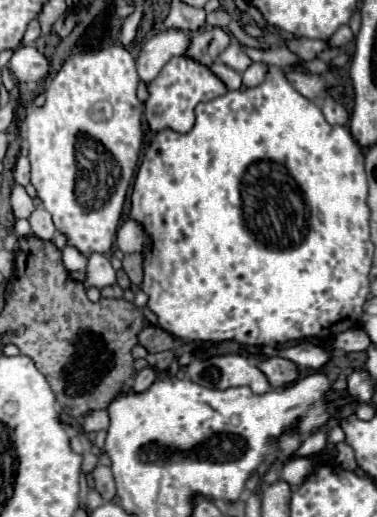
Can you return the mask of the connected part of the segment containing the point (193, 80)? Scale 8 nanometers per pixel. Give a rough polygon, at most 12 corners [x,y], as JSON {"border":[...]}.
{"border":[[182,55],[150,83],[150,129],[186,133],[194,107],[228,89]]}

